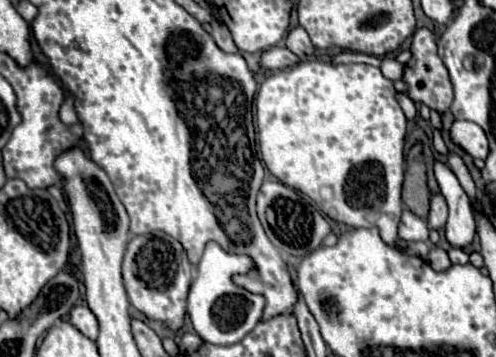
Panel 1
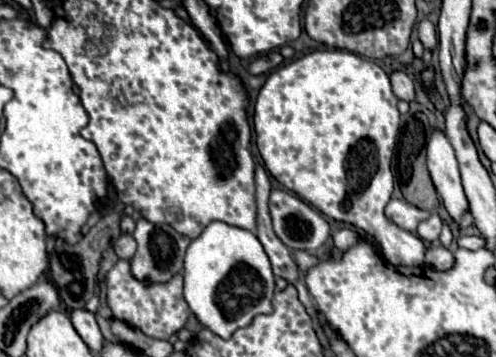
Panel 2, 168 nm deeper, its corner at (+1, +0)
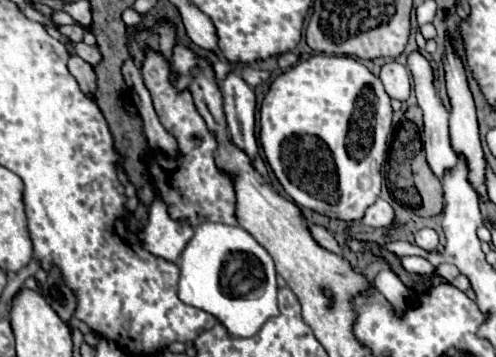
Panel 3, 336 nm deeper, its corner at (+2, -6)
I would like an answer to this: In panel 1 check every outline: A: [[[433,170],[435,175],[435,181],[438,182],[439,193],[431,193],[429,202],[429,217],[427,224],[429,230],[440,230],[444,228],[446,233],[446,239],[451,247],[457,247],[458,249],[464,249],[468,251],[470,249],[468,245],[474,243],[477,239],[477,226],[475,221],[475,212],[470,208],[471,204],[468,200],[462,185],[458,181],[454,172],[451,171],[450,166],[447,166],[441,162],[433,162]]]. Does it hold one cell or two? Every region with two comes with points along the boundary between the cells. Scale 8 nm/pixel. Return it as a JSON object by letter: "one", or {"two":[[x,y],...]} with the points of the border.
{"A":{"two":[[439,193],[442,195],[448,210],[444,227]]}}

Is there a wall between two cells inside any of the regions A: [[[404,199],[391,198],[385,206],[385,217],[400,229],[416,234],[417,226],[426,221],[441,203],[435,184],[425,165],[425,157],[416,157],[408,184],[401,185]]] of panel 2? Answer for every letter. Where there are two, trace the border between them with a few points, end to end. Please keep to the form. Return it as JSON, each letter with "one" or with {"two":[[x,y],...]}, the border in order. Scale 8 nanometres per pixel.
{"A":{"two":[[403,199],[418,206],[432,212]]}}

